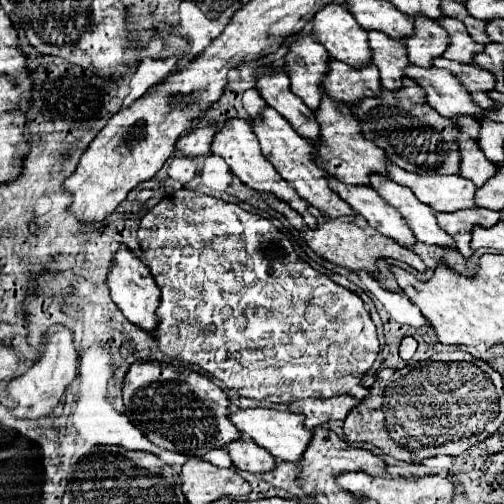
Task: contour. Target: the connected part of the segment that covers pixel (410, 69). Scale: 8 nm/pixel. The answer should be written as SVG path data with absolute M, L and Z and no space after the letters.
M408 65L406 75L412 77L426 93L426 101L444 117L472 115L480 117L480 107L472 101L468 91L458 83L458 79L448 69L438 67L418 67Z

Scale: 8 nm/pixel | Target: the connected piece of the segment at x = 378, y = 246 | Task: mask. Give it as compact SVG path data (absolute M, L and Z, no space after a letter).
M268 195L268 205L282 213L290 225L298 231L306 231L308 237L304 237L304 241L308 243L308 247L312 251L316 251L320 257L332 261L332 263L338 263L350 271L358 271L358 269L366 269L368 273L376 273L376 259L378 257L392 257L392 259L400 259L404 263L408 263L410 267L414 267L416 271L424 271L426 265L422 263L422 259L408 247L400 247L400 243L396 243L394 239L388 239L384 235L380 235L376 229L368 227L368 223L362 219L362 215L344 215L344 217L338 217L338 219L332 219L332 217L326 217L326 215L320 215L320 223L316 225L316 229L310 229L302 215L298 215L298 211L292 211L292 207L280 199L276 199L274 195Z

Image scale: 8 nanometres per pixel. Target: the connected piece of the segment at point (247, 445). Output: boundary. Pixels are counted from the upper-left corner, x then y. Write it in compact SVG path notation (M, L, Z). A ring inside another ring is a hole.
M238 439L238 441L230 441L222 447L230 457L234 467L250 471L250 473L264 473L264 471L272 471L276 461L272 455L268 455L268 451L264 451L262 447L258 447L256 443L252 443L250 439Z

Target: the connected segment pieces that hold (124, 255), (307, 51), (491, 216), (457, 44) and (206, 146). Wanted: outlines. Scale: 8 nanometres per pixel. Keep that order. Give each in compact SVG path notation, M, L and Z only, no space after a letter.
M120 243L118 251L114 253L106 281L108 281L112 301L124 313L124 317L130 323L142 327L144 331L152 331L152 327L156 327L156 307L160 303L160 291L158 291L152 275L148 273L148 267L124 243Z
M298 37L288 47L284 57L284 69L290 77L290 89L298 95L310 109L316 109L320 103L320 83L324 77L328 51L312 37Z
M470 207L470 209L460 209L460 211L452 211L452 213L436 213L438 225L456 241L458 251L464 257L472 255L470 249L470 229L474 225L482 225L482 227L492 227L500 221L500 215L496 211L484 209L484 207Z
M452 17L436 19L436 23L448 31L448 39L450 39L450 43L448 43L448 47L444 51L444 57L460 61L460 63L472 63L472 55L476 51L480 51L482 45L472 41L472 37L468 35L464 23L460 23L460 21L452 19Z
M206 125L206 127L200 127L196 131L190 131L186 133L184 137L178 139L176 143L176 151L184 157L204 157L210 153L210 143L212 143L212 135L216 133L216 127L214 125Z

